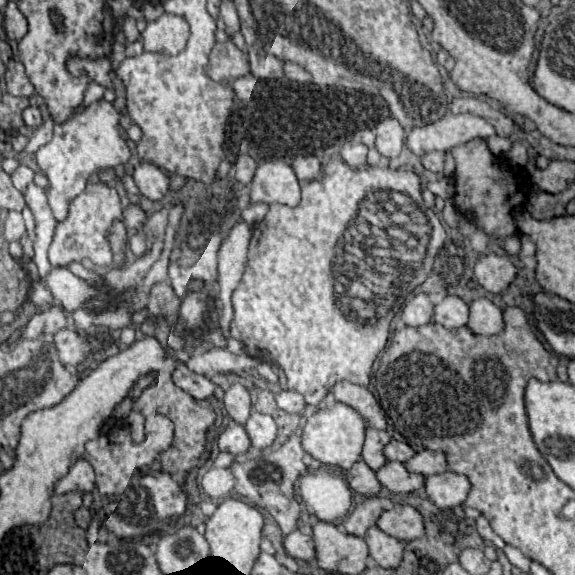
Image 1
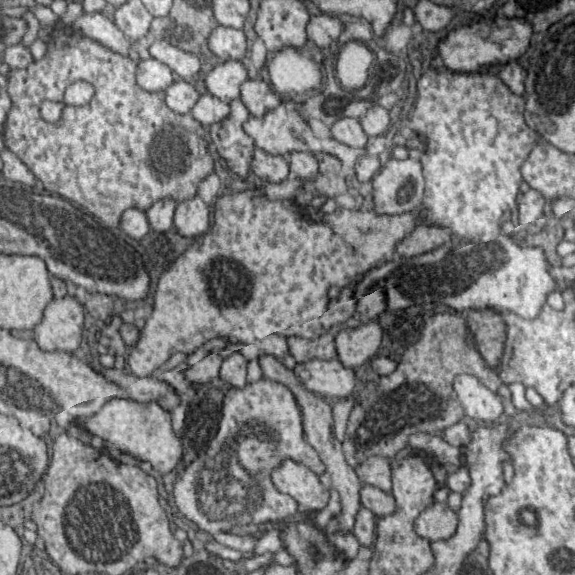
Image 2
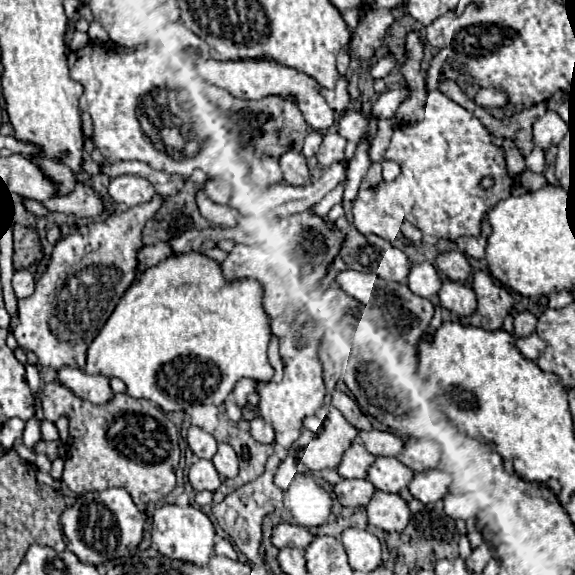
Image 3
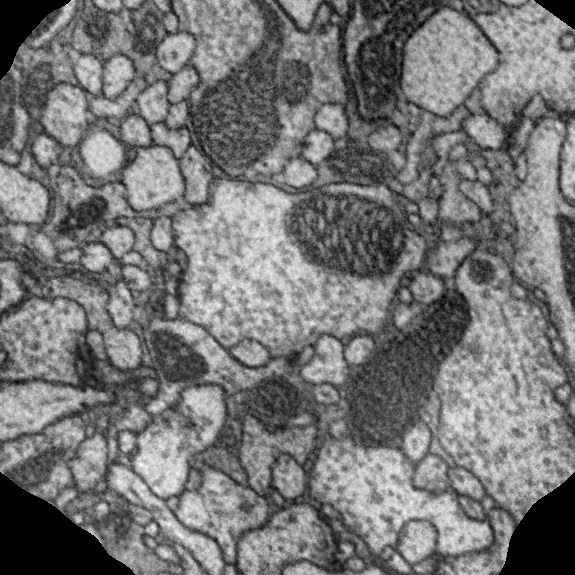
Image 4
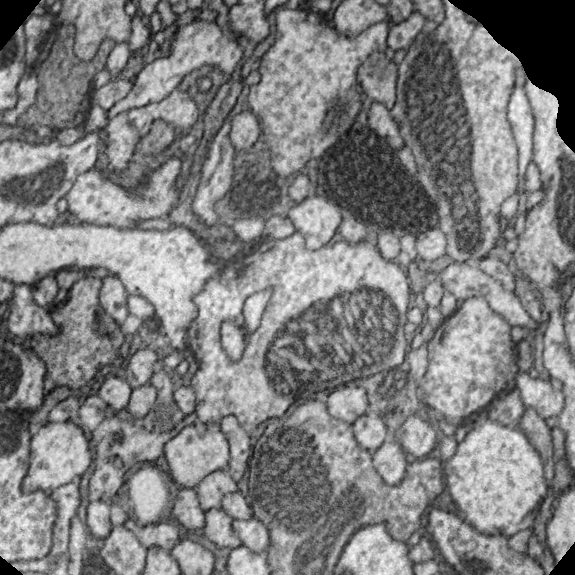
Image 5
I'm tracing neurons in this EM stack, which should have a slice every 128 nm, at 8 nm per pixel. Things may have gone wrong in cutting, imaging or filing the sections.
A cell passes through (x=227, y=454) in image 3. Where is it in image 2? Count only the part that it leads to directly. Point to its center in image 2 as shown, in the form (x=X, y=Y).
(x=347, y=130)

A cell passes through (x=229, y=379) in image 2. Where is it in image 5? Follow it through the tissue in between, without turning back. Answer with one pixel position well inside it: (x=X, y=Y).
(x=431, y=246)

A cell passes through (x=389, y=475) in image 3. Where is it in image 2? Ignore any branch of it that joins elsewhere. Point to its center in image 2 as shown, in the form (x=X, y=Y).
(x=222, y=80)

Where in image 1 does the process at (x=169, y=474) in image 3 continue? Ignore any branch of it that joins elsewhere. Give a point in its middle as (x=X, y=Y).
(x=192, y=417)

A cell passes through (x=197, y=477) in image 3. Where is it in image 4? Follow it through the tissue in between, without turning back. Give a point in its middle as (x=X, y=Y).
(x=96, y=257)

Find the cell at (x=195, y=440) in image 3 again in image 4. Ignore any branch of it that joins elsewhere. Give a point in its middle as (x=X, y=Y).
(x=138, y=279)

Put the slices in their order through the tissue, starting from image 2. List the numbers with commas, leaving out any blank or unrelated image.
2, 4, 1, 5, 3

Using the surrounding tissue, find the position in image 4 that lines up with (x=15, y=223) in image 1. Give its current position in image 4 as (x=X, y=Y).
(x=181, y=560)

